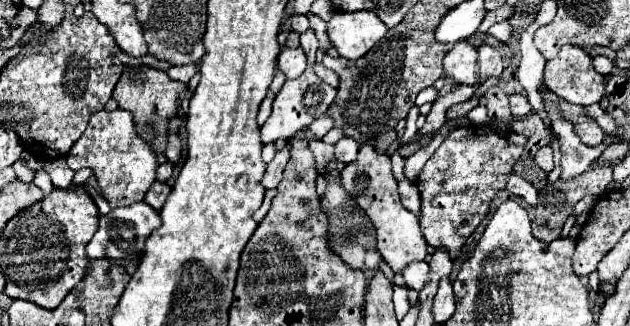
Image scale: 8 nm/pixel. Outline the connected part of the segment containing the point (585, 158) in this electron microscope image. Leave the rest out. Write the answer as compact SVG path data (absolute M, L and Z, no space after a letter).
M553 104L545 106L549 118L551 118L551 126L557 132L559 140L561 140L561 180L571 180L577 178L581 172L585 172L593 160L599 158L599 154L605 150L605 144L589 148L585 146L573 132L571 122L563 120L559 114L559 108Z

